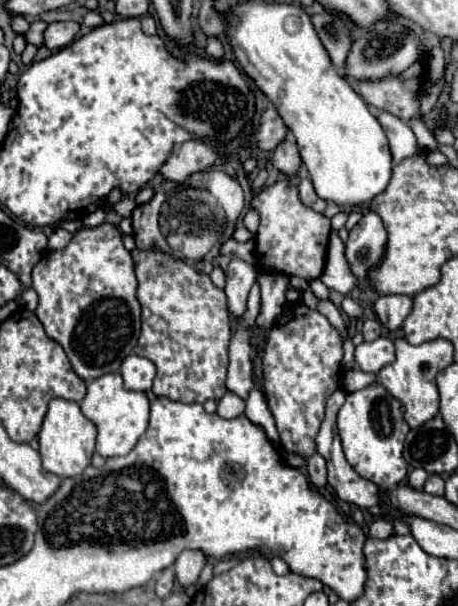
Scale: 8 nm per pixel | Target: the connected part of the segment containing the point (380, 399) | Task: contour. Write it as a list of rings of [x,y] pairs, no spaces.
[[[373,383],[361,391],[349,393],[337,413],[337,429],[349,465],[381,489],[393,489],[407,477],[407,463],[401,455],[409,425],[403,419],[405,407],[383,385]]]

